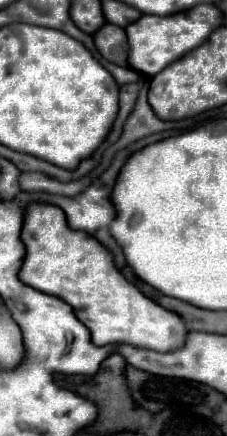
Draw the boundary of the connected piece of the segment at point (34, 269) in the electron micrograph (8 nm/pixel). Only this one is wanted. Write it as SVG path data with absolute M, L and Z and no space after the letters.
M36 203L26 209L22 243L26 245L20 279L48 295L56 295L72 305L76 317L90 329L96 345L128 343L140 349L168 353L182 349L188 329L184 321L152 299L144 297L124 275L116 269L112 253L88 233L68 227L64 211L56 205Z

